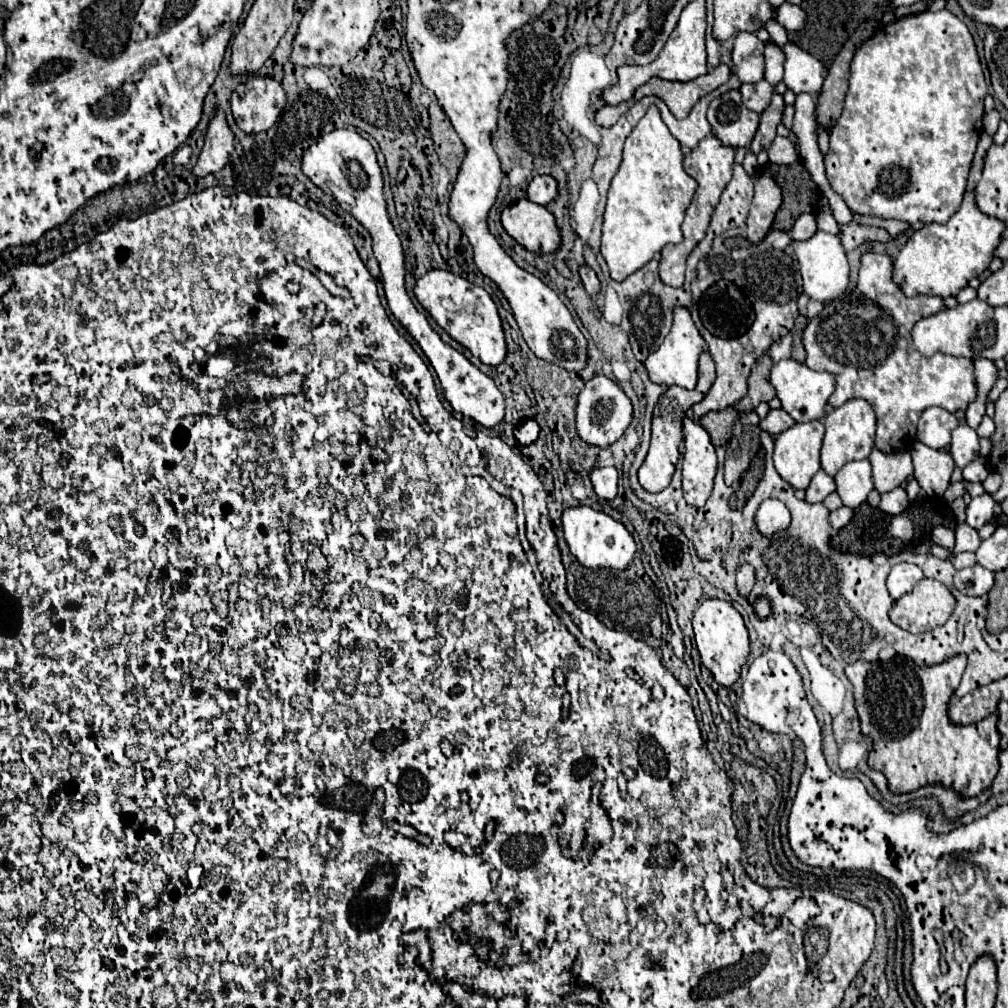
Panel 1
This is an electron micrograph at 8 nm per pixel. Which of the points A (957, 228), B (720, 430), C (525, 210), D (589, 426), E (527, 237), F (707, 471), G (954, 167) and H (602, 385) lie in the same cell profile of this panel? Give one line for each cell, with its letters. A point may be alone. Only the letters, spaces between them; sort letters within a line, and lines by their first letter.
A
B
C E
D H
F
G

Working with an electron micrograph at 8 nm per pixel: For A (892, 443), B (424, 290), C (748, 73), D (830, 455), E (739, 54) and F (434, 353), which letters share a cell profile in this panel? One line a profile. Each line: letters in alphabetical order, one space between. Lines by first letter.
A
B
C E
D
F

